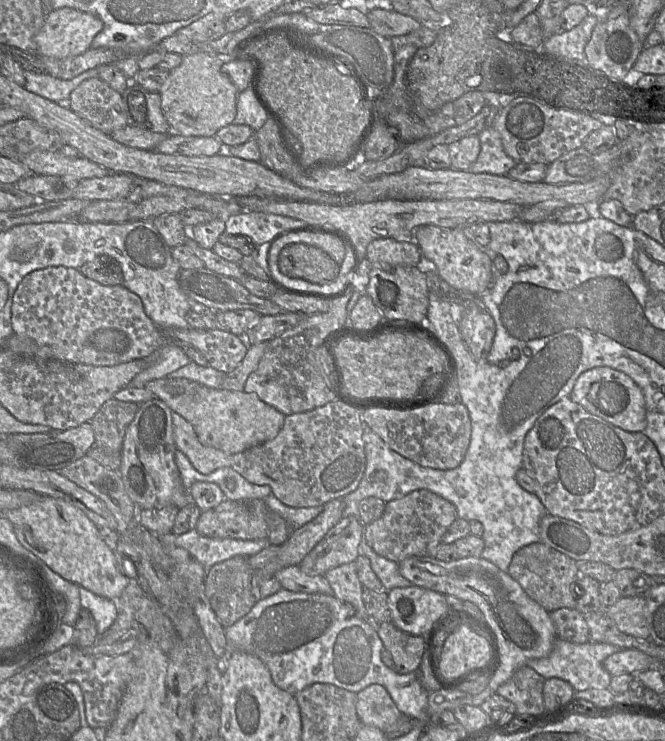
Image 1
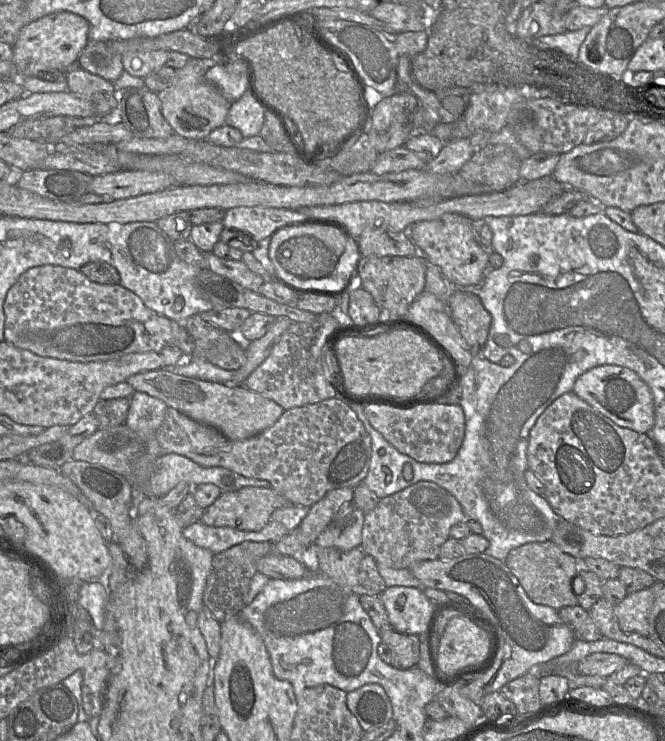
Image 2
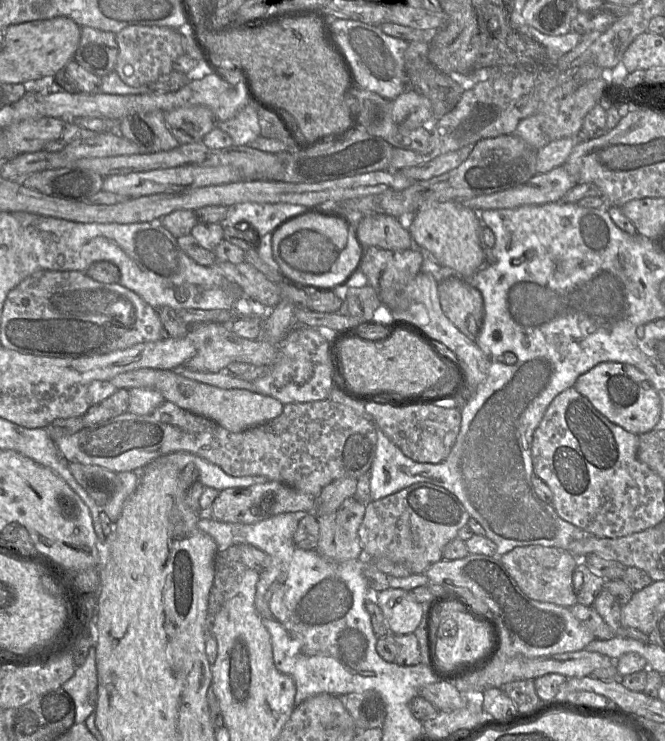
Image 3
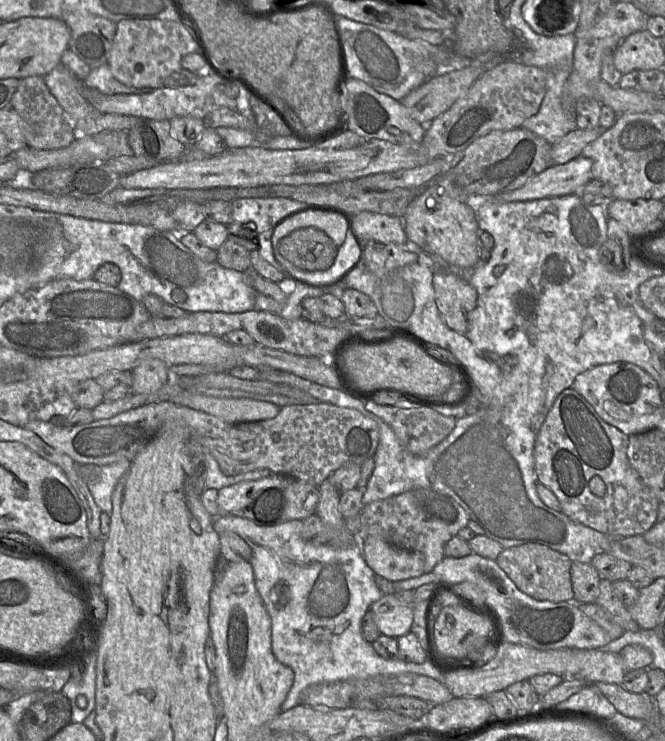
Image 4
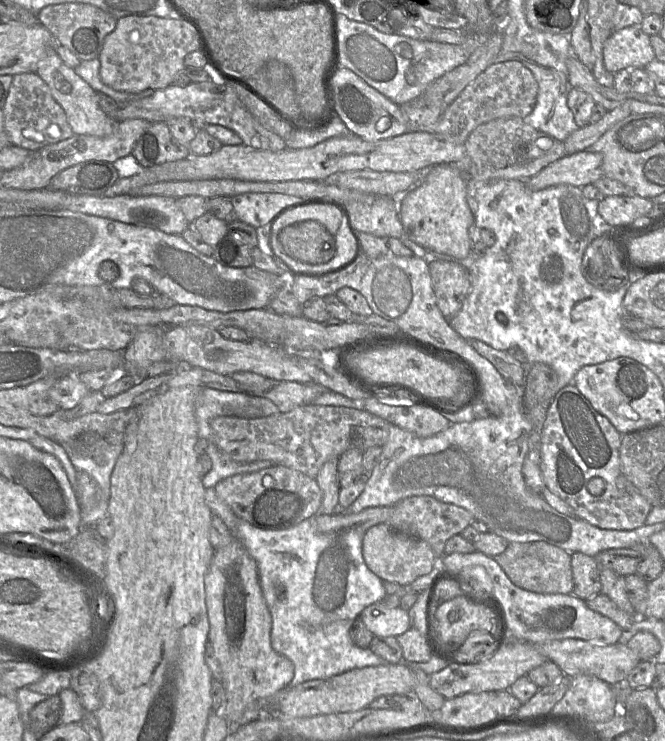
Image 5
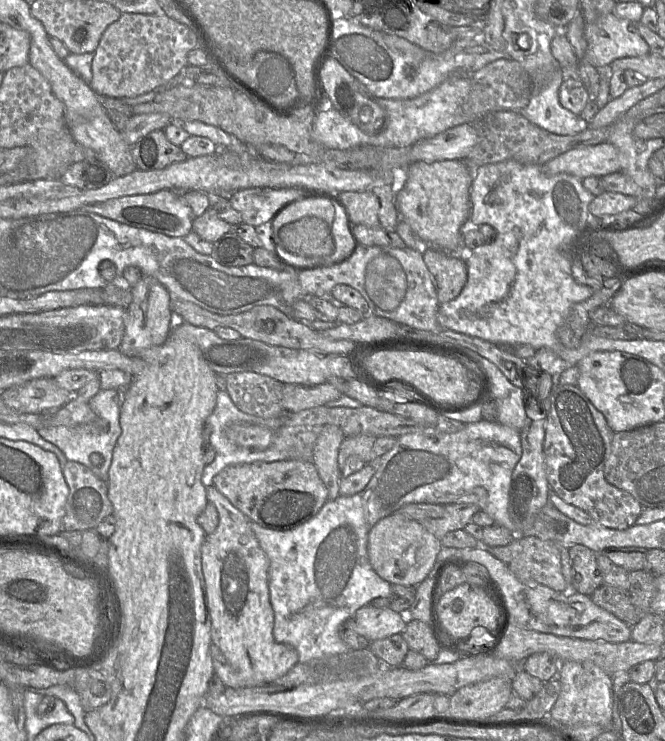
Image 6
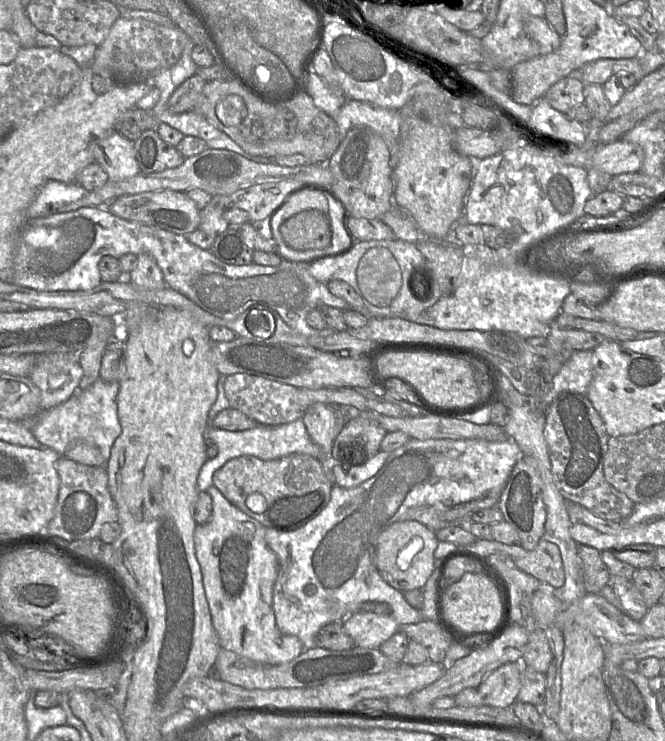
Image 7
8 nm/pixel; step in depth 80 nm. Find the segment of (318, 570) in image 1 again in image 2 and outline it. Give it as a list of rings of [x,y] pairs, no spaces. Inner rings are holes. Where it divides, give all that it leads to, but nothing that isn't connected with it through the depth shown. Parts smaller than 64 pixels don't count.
[[[354,501],[347,502],[341,506],[328,527],[320,534],[315,542],[318,547],[334,547],[343,551],[348,551],[361,546],[362,528],[365,514],[358,509]]]

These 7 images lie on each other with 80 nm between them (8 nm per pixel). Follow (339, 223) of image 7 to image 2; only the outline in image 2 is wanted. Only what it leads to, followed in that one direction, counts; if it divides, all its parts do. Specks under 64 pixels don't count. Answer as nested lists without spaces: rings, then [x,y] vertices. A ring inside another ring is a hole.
[[[294,226],[280,230],[269,245],[269,258],[276,271],[277,280],[295,289],[324,292],[339,291],[362,258],[352,239],[346,239],[336,228],[326,226]]]

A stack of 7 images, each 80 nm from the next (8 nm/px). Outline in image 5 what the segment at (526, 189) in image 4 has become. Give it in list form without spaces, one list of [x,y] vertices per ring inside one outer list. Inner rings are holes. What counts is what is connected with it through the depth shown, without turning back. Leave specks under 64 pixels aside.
[[[581,151],[549,164],[525,183],[530,190],[538,191],[558,185],[582,187],[603,176],[602,154]]]

